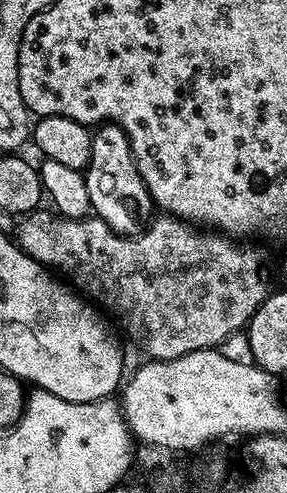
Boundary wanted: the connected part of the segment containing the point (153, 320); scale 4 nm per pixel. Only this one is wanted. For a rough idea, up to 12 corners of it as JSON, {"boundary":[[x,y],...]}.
{"boundary":[[39,210],[18,247],[151,361],[217,349],[261,254],[176,216],[139,236]]}

